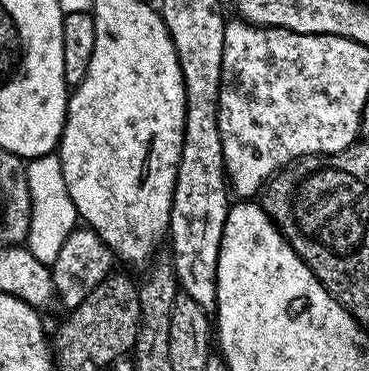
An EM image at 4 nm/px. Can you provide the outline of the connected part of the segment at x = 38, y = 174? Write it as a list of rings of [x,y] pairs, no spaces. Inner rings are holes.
[[[58,155],[33,157],[26,164],[26,177],[30,191],[30,229],[24,247],[36,254],[40,262],[53,266],[56,254],[60,254],[60,246],[64,246],[64,238],[74,231],[80,217],[68,194],[68,186],[64,186],[64,170]]]

